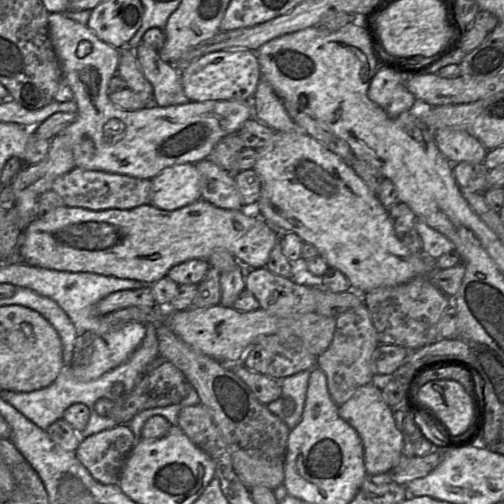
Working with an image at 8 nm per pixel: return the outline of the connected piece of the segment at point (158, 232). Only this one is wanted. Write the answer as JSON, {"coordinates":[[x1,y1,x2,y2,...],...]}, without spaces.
{"coordinates":[[202,198,173,211,162,210,151,204,128,210,100,211,63,206,29,224,21,232,17,252,22,262,31,266,64,272,94,273,151,285,166,277,172,267,189,260,207,260,217,249,227,250,247,269,263,268,267,265,271,250,280,240,280,234,259,215,247,215,242,209,221,209]]}

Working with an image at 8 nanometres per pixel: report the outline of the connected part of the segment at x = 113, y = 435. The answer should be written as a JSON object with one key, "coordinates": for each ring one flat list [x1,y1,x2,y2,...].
{"coordinates":[[120,424,83,439,76,456,96,481,119,484,124,463,136,442,129,425]]}

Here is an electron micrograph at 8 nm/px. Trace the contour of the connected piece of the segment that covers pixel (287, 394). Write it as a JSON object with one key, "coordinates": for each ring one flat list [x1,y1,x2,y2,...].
{"coordinates":[[317,363,305,371,284,379,276,379,281,384,281,396,266,406,271,413,283,420,290,430,293,430,301,421,309,377,316,367]]}

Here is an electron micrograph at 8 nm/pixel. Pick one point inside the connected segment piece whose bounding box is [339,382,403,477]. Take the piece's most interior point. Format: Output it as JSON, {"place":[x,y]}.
{"place":[367,411]}

